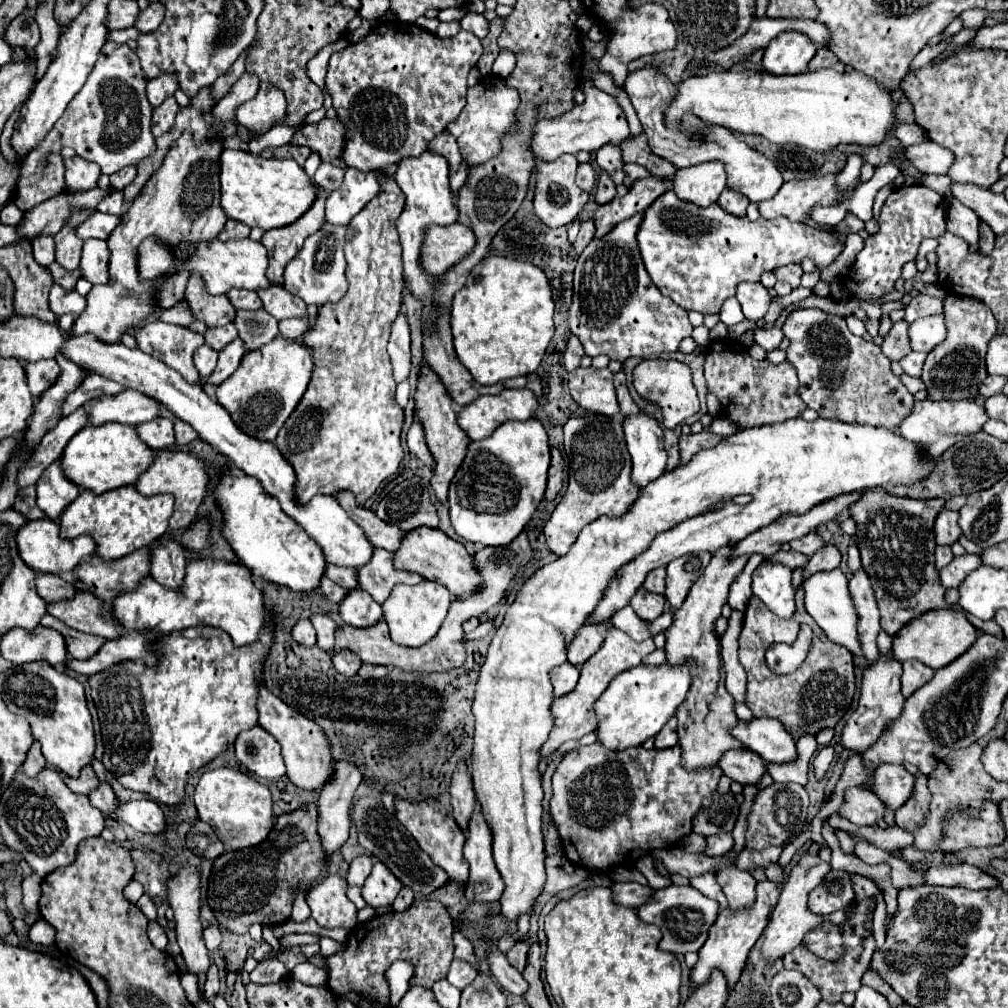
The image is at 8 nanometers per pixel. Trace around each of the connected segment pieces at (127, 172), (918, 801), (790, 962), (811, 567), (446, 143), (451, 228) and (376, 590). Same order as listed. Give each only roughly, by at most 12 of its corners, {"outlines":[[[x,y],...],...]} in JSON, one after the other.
{"outlines":[[[128,165],[110,175],[110,185],[122,191],[134,181],[136,167]],[[918,773],[896,825],[914,833],[928,813],[926,775]],[[870,899],[842,925],[846,955],[838,965],[818,961],[804,945],[784,957],[800,971],[838,1003],[858,991],[876,951],[864,929]],[[824,545],[804,569],[804,577],[840,565],[840,551]],[[440,133],[428,145],[456,171],[462,157],[456,139]],[[428,225],[420,265],[436,277],[474,249],[464,225]],[[374,549],[358,569],[360,587],[380,605],[398,583],[416,585],[418,573],[396,569],[394,555]]]}

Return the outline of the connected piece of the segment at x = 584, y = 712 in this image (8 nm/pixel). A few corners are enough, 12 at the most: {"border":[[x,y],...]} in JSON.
{"border":[[608,629],[580,667],[574,691],[554,699],[554,727],[540,749],[596,729],[594,701],[622,671],[638,667],[654,641]]}

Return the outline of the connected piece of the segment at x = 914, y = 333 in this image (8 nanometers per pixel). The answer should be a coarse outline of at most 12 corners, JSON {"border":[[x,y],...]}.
{"border":[[938,317],[910,325],[910,349],[930,353],[946,337]]}

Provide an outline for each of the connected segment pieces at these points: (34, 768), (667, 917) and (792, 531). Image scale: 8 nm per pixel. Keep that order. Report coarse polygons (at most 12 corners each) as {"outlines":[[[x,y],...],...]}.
{"outlines":[[[34,741],[22,771],[36,777],[46,767],[46,759]],[[656,889],[636,915],[660,949],[698,951],[718,903],[696,889]],[[862,493],[834,497],[810,513],[780,517],[750,533],[732,557],[772,557],[780,545],[836,519]]]}

